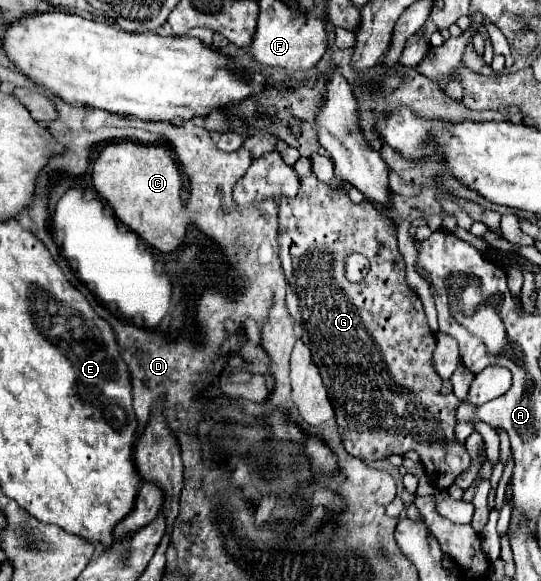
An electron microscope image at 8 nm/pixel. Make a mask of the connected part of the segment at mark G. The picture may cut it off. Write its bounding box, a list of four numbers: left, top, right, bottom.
[278,175,470,491]

